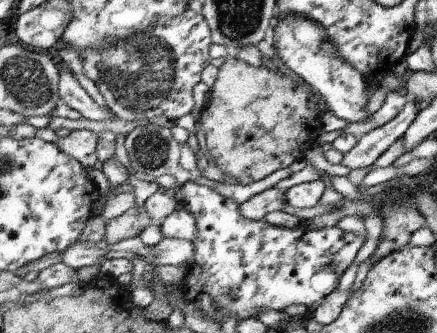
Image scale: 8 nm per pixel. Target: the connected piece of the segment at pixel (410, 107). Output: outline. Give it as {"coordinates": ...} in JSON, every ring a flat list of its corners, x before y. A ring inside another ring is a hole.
{"coordinates":[[407,98,399,112,389,122,356,139,353,148,348,149,339,164,351,170,373,164,395,140,404,136,404,132,418,112,416,102]]}

